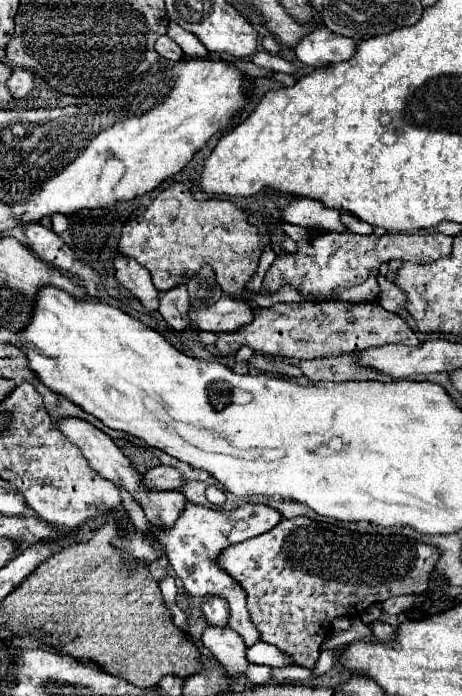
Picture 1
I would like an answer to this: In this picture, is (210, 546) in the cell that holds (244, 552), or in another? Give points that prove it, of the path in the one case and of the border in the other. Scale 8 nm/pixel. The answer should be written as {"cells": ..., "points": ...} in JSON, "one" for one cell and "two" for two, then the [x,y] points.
{"cells":"two","points":[[248,607],[246,591],[215,563],[216,556],[224,548],[232,544],[245,542],[260,536],[260,534],[269,532],[283,519]]}

